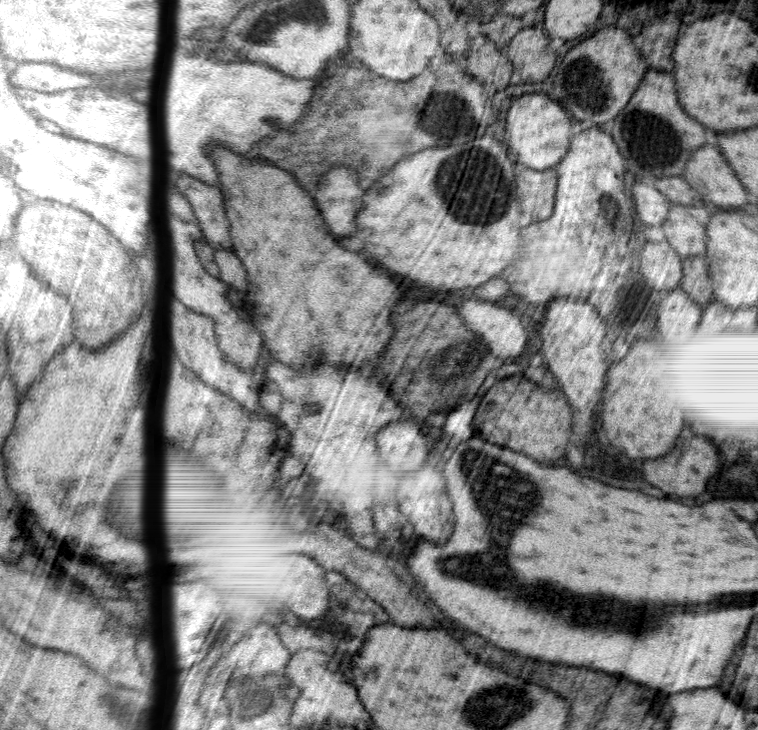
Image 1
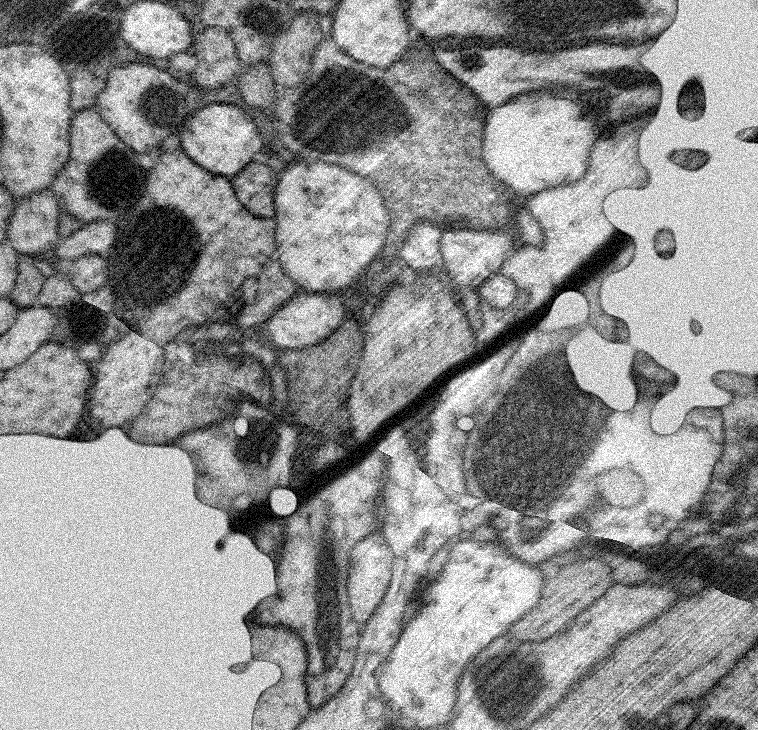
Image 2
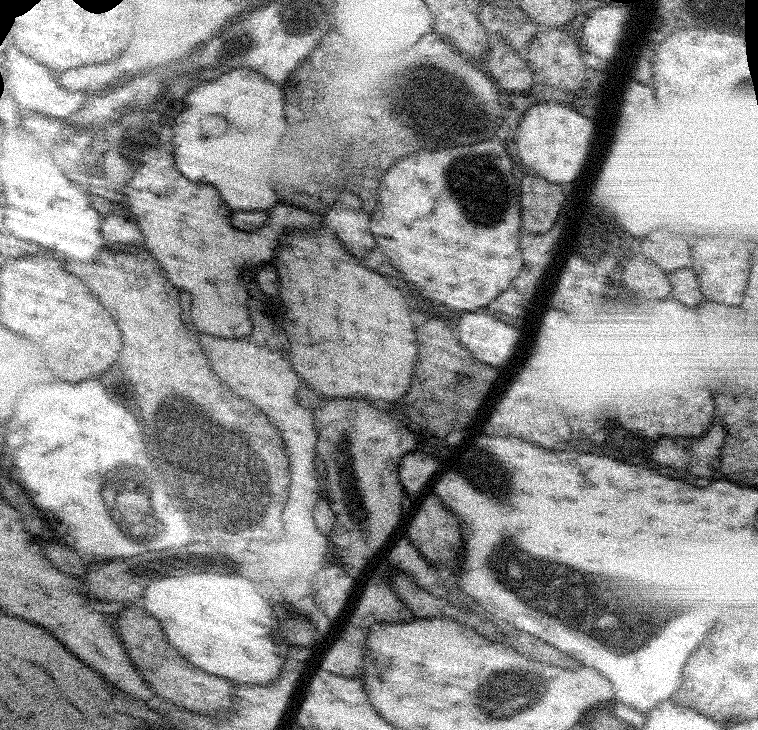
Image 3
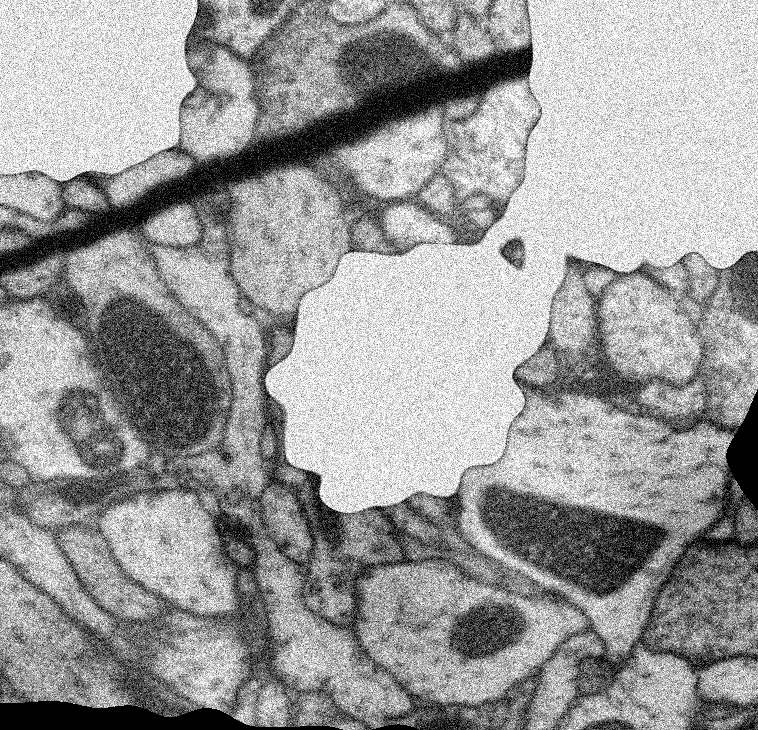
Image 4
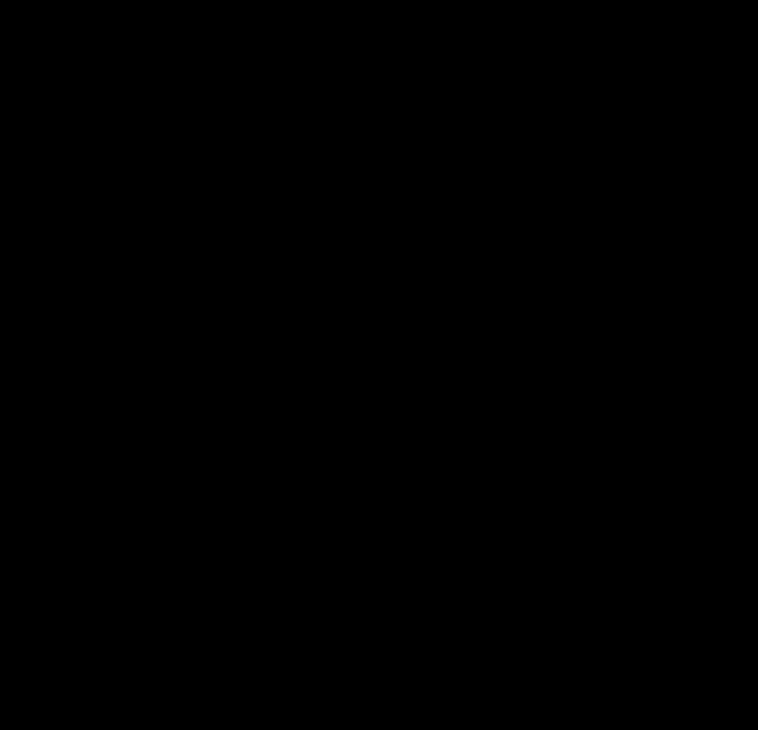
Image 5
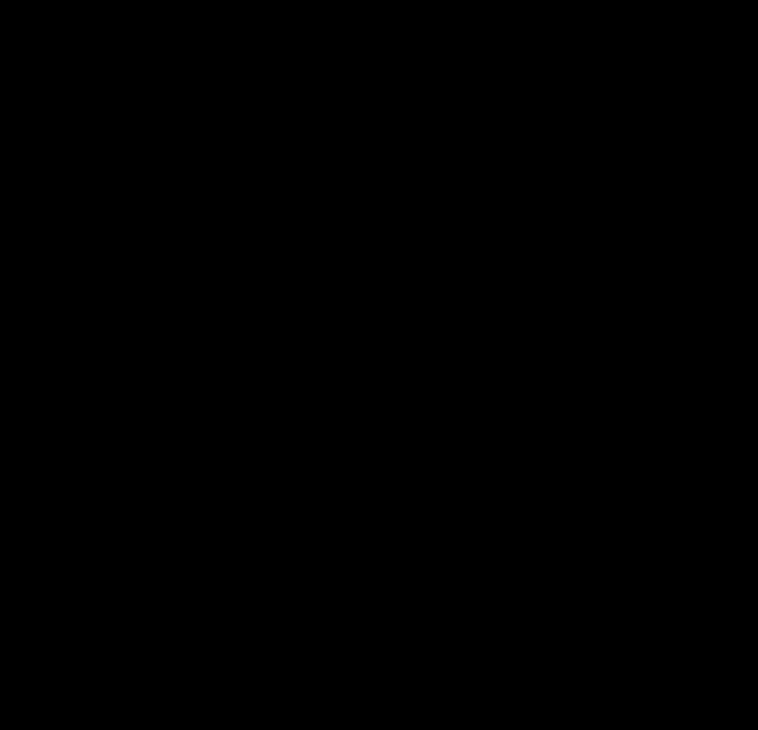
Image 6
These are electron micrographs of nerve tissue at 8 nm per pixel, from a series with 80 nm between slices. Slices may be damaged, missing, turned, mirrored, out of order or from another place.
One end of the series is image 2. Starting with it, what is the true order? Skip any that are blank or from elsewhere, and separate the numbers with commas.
2, 4, 3, 1

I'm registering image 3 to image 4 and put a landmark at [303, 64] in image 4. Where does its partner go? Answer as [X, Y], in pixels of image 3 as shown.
[329, 91]

